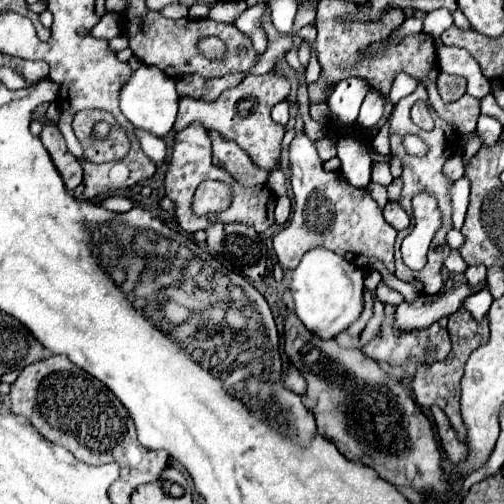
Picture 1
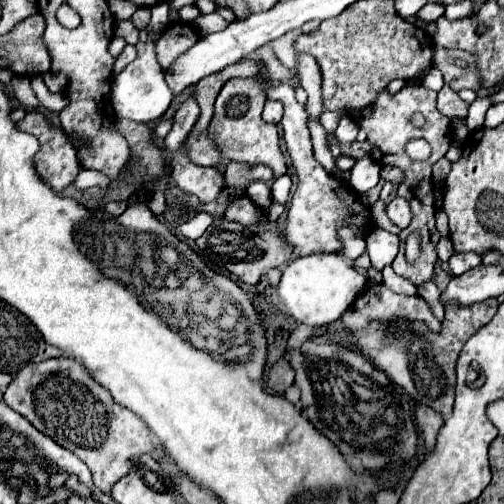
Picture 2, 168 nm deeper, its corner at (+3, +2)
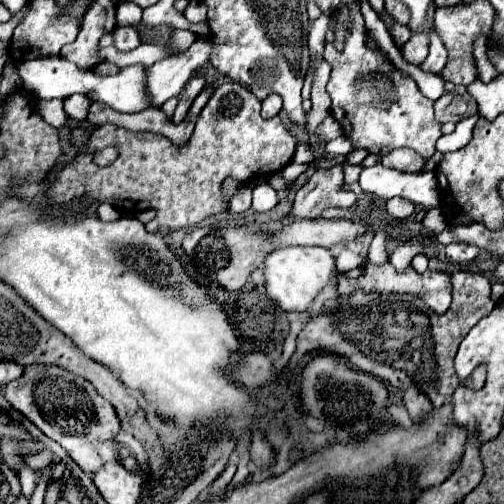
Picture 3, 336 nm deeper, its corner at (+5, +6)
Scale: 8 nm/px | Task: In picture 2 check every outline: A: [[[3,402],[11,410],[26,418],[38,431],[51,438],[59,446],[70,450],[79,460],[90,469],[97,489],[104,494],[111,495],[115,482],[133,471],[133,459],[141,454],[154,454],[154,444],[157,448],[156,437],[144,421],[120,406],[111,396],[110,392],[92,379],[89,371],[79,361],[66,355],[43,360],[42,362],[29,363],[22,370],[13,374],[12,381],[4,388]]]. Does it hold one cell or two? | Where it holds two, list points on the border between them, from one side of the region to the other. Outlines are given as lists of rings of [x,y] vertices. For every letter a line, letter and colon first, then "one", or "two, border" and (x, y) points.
A: one

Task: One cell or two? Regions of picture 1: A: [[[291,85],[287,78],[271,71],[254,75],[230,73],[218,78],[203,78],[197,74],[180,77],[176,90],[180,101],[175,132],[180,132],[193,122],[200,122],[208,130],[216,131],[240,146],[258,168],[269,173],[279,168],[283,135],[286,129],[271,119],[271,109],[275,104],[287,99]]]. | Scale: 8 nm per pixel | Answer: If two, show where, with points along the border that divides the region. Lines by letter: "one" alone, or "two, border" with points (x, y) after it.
A: two, border (245, 74), (238, 83), (226, 88), (214, 100), (197, 99), (188, 95), (180, 97)

